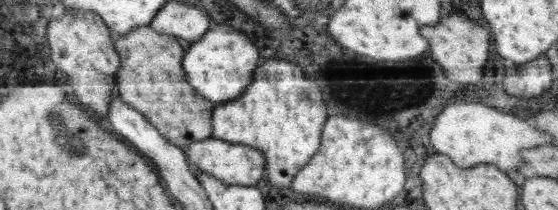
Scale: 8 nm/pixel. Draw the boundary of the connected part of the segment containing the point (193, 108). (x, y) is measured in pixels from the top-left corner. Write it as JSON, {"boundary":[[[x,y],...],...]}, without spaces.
{"boundary":[[[135,27],[127,35],[113,34],[121,55],[116,91],[118,97],[141,112],[169,143],[182,146],[212,137],[214,103],[200,97],[189,85],[182,67],[185,51],[176,36],[157,33],[151,27]]]}

